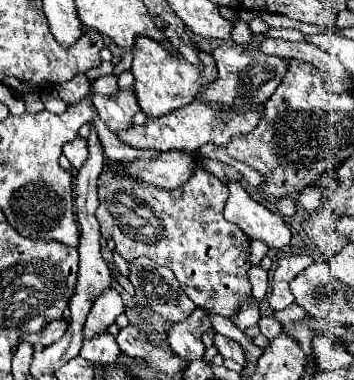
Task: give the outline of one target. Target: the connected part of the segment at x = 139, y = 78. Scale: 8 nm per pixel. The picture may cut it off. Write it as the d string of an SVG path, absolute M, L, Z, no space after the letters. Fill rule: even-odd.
M140 36L134 44L132 74L136 78L134 94L140 110L146 116L156 118L156 116L166 116L168 112L196 100L196 96L204 90L204 84L210 84L212 80L216 80L216 64L210 54L202 54L200 66L194 66L184 58L172 58L156 40Z

